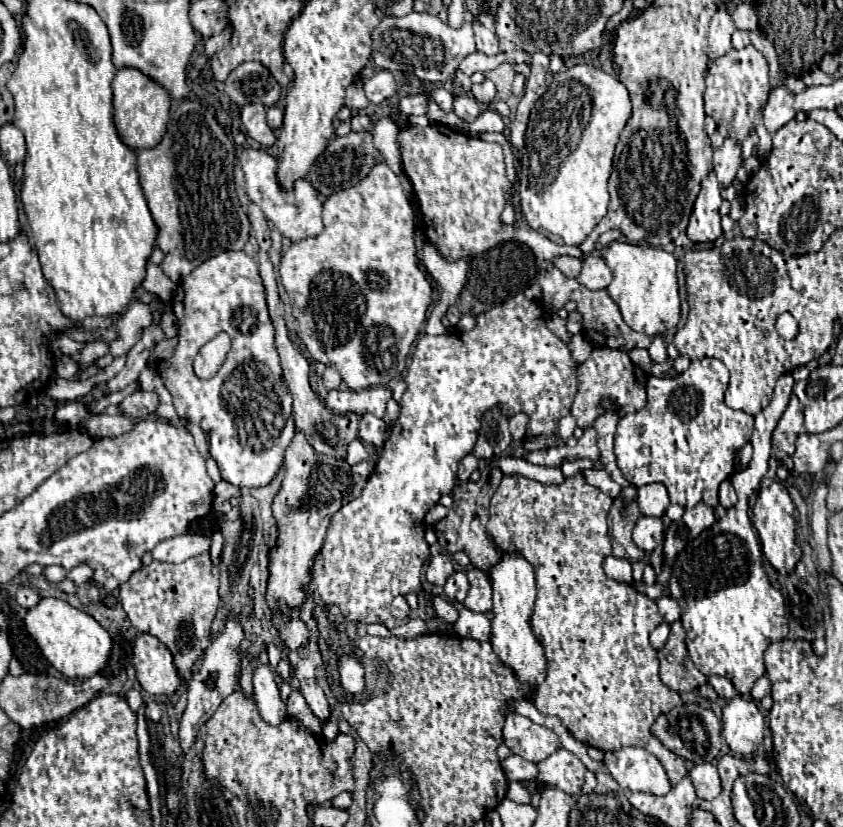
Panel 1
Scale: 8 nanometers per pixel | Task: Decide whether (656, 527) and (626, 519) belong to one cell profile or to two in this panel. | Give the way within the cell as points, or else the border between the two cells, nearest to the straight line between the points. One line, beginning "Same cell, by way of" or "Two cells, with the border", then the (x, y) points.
Two cells, with the border (643, 516), (638, 519), (634, 527), (632, 539), (647, 554)

